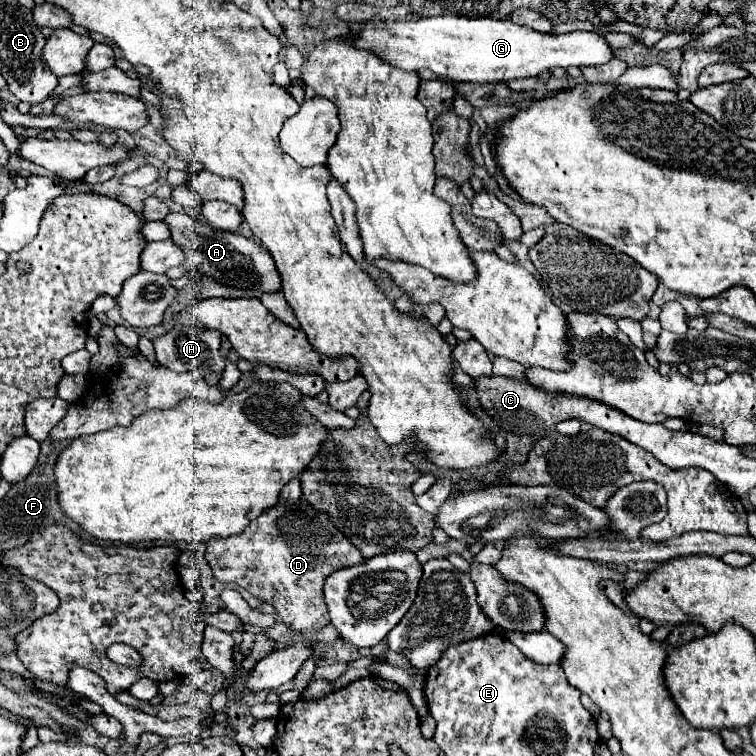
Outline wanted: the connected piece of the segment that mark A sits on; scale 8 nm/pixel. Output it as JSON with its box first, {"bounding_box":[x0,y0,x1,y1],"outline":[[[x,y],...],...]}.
{"bounding_box":[163,212,281,292],"outline":[[[171,212],[169,216],[165,216],[163,222],[171,230],[169,238],[185,252],[187,260],[193,260],[195,270],[237,288],[257,288],[261,292],[275,292],[281,288],[279,272],[275,268],[273,258],[263,246],[255,244],[253,240],[241,234],[215,230],[207,222],[197,222],[183,212]]]}

